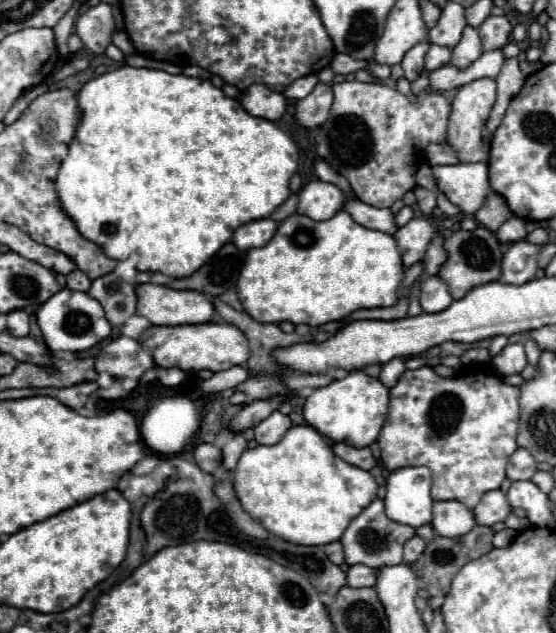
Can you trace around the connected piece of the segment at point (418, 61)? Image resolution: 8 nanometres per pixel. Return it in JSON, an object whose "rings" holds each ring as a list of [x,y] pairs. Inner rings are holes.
{"rings":[[[420,42],[414,48],[410,48],[404,58],[402,58],[402,68],[404,68],[404,76],[408,80],[414,80],[416,76],[420,76],[424,72],[424,56],[428,52],[430,44],[428,42]]]}

